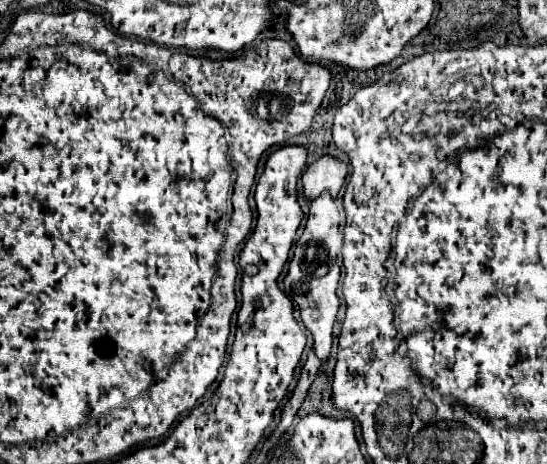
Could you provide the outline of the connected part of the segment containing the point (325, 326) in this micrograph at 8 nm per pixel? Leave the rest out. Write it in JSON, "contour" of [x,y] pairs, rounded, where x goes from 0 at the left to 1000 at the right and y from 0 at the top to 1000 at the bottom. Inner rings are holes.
{"contour":[[[587,416],[569,438],[569,455],[558,481],[558,498],[539,524],[536,558],[528,567],[528,584],[517,601],[517,627],[532,649],[539,649],[539,662],[547,666],[550,692],[558,709],[572,722],[572,748],[583,774],[598,774],[609,739],[609,696],[620,666],[620,640],[616,640],[616,614],[623,597],[623,580],[616,567],[616,550],[623,541],[627,524],[627,494],[631,494],[631,463],[616,446],[612,429],[601,416]]]}

